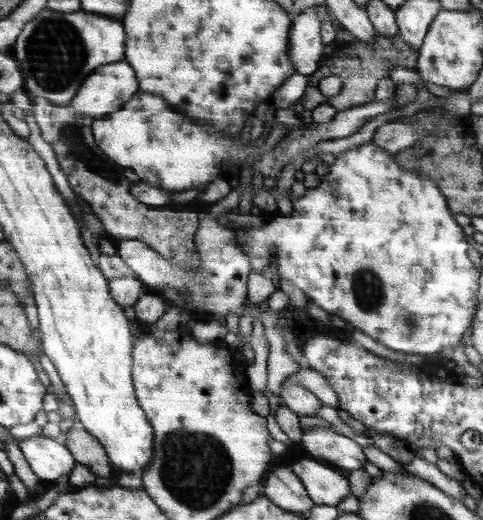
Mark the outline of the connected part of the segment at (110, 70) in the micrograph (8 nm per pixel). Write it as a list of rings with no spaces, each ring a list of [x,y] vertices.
[[[125,60],[108,63],[106,66],[99,66],[96,70],[92,70],[92,73],[79,83],[75,97],[71,99],[68,106],[74,110],[79,120],[86,118],[94,121],[118,112],[123,104],[136,94],[136,91],[139,91],[138,80],[130,64]]]

